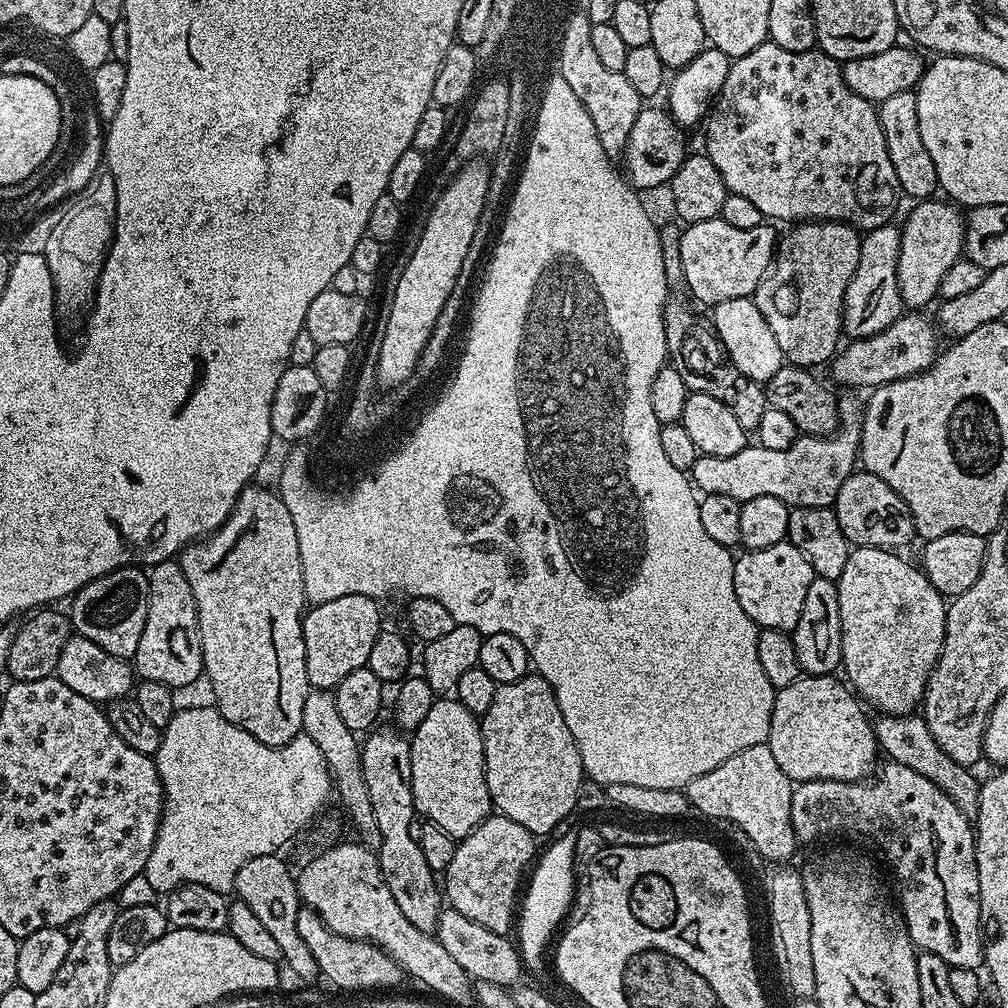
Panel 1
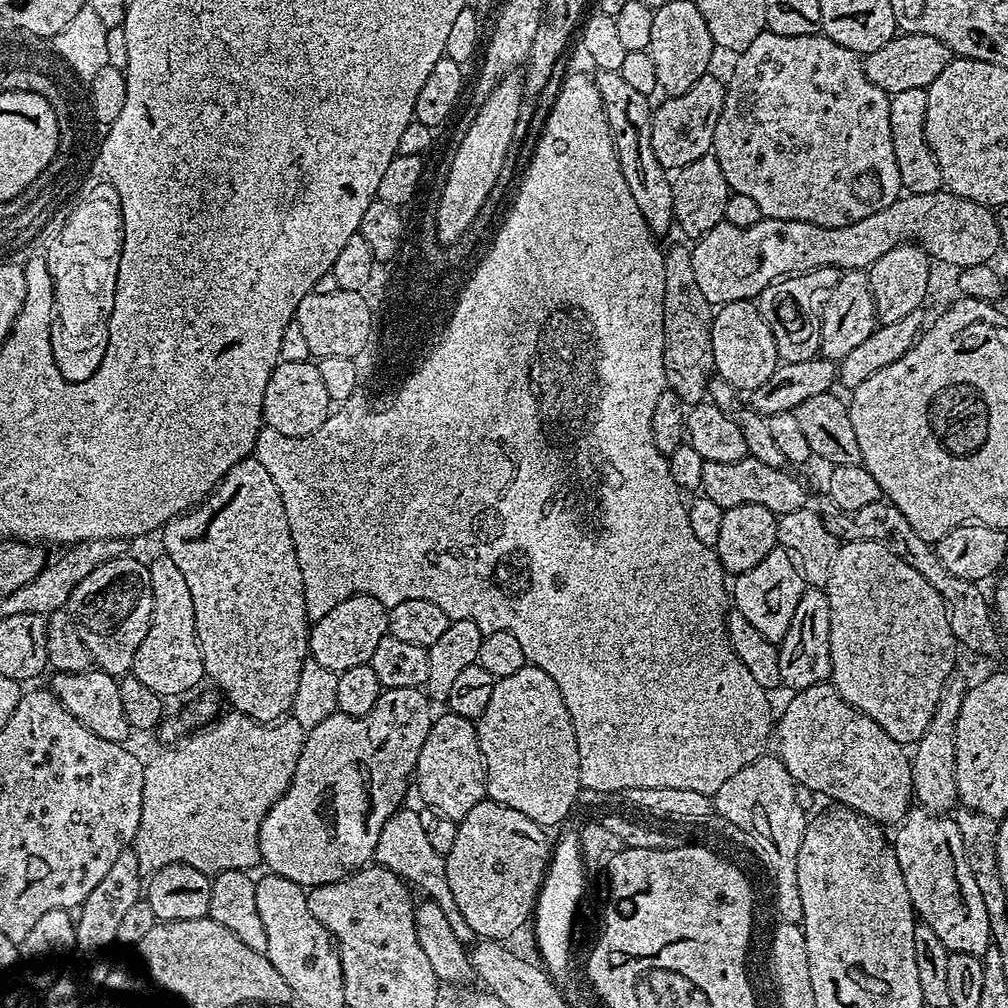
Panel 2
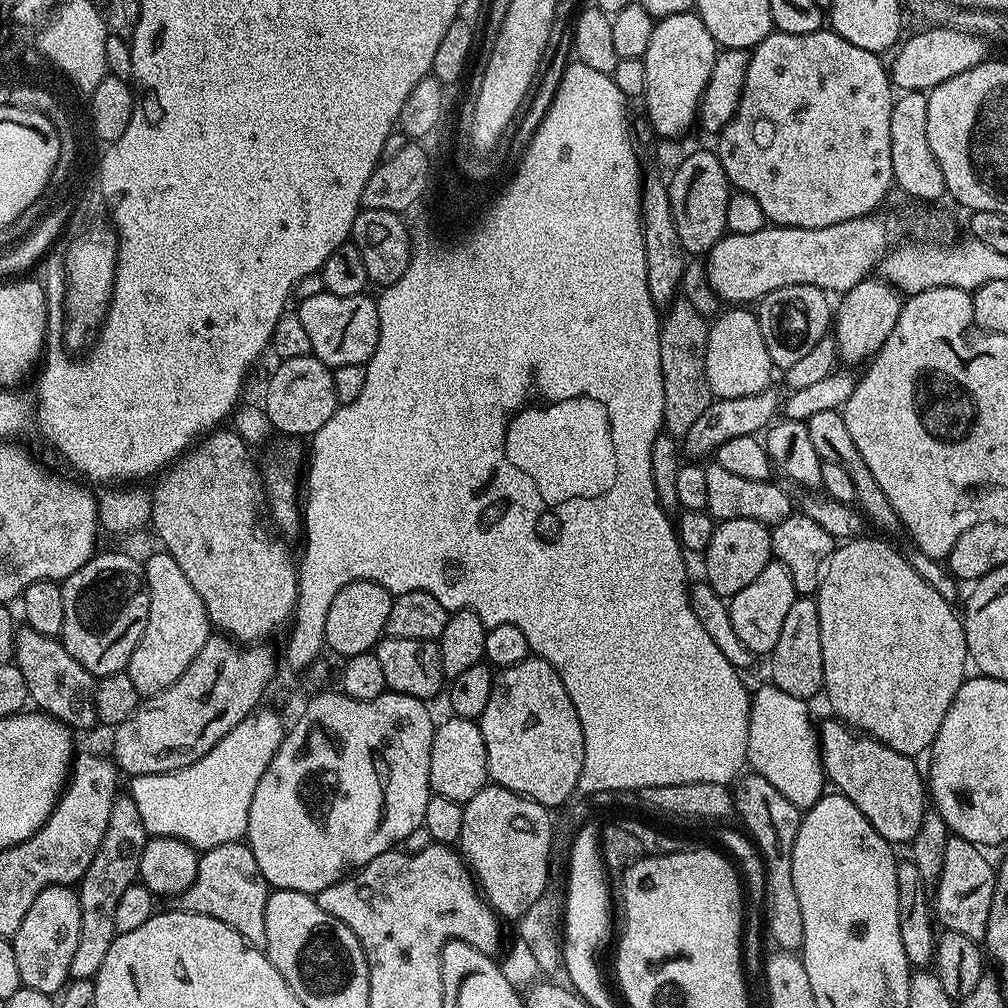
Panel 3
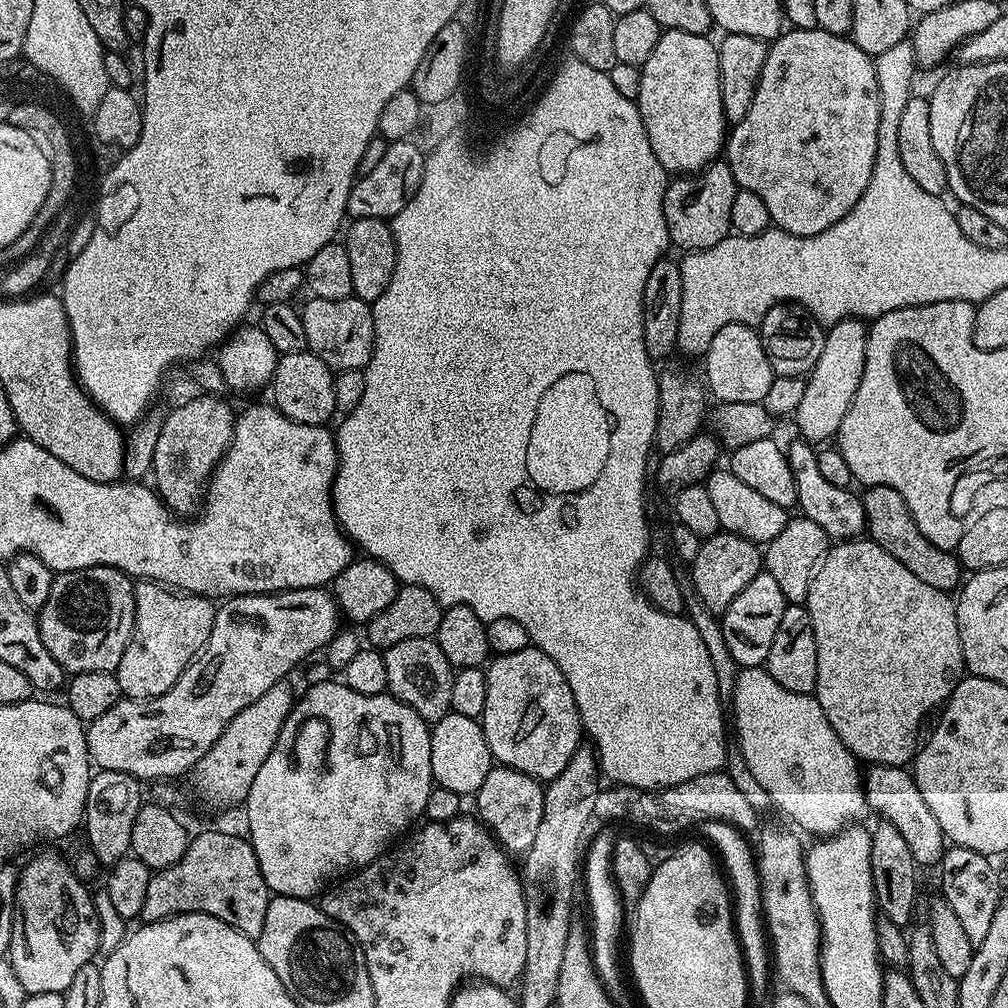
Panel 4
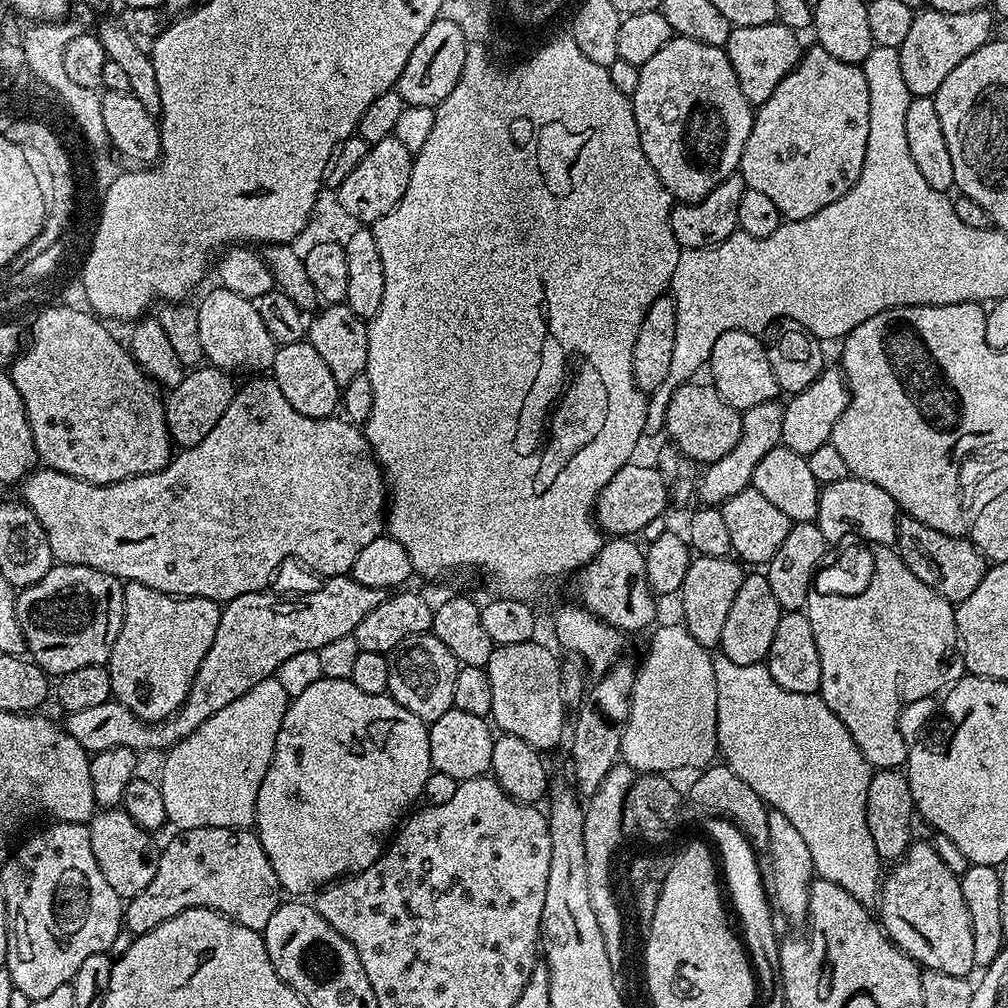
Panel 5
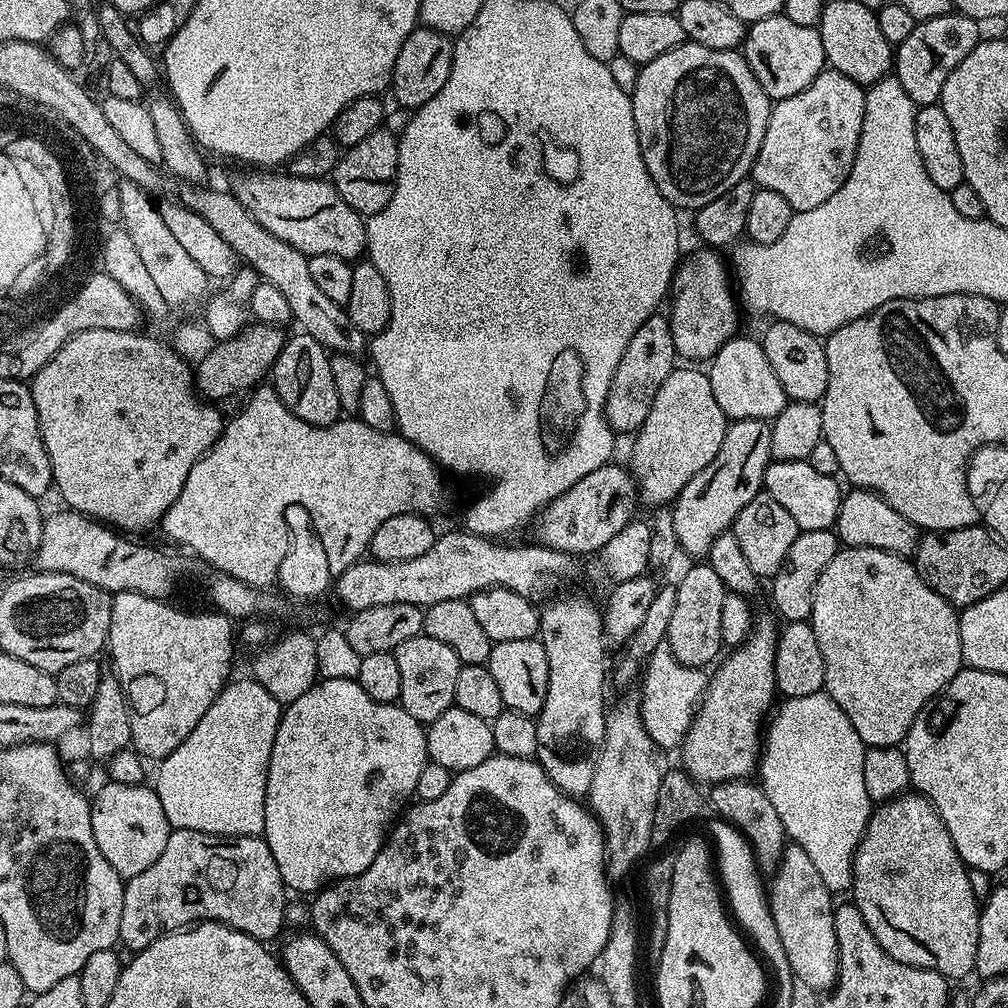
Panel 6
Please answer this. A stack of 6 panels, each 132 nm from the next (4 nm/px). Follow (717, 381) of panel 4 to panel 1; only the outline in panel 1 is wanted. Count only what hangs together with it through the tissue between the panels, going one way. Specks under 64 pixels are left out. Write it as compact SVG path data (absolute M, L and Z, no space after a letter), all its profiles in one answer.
M743 296L742 298L730 298L730 302L722 302L711 309L712 322L715 339L718 344L724 347L727 363L739 370L747 380L757 380L767 382L778 374L780 368L785 367L786 361L782 350L778 346L778 341L774 339L774 330L770 330L770 325L766 323L766 318L762 318L762 310L758 310L755 299Z

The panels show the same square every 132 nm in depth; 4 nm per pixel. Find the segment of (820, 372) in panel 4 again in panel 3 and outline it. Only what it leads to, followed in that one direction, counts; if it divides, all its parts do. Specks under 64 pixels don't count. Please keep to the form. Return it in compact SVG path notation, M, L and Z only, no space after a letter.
M866 278L843 293L839 300L840 308L838 304L834 312L834 335L839 359L867 361L880 351L897 325L902 305L901 293L883 278Z

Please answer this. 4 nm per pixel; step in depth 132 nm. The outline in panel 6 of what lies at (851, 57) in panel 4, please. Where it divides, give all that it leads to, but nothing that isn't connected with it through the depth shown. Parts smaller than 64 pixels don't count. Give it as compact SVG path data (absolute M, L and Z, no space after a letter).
M825 70L798 94L773 103L751 179L774 194L782 194L793 212L814 210L846 182L854 166L862 134L865 89L846 74Z

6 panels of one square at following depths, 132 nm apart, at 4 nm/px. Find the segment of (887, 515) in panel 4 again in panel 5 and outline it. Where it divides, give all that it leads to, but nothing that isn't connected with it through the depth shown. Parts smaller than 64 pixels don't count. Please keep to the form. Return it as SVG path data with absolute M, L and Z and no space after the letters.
M912 516L899 517L894 547L899 552L902 562L906 562L906 567L918 579L926 582L926 586L930 586L954 606L970 598L970 594L974 594L978 582L982 582L990 567L989 561L972 545L971 539L930 530L930 526L918 522Z

